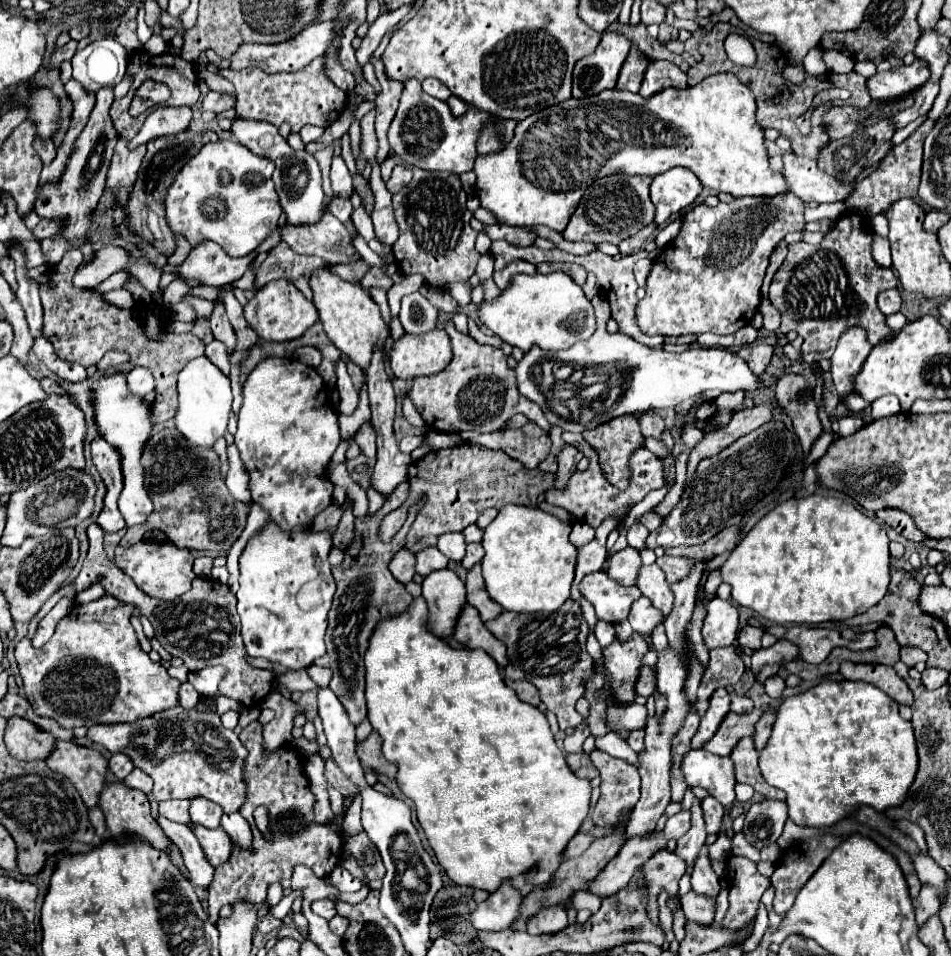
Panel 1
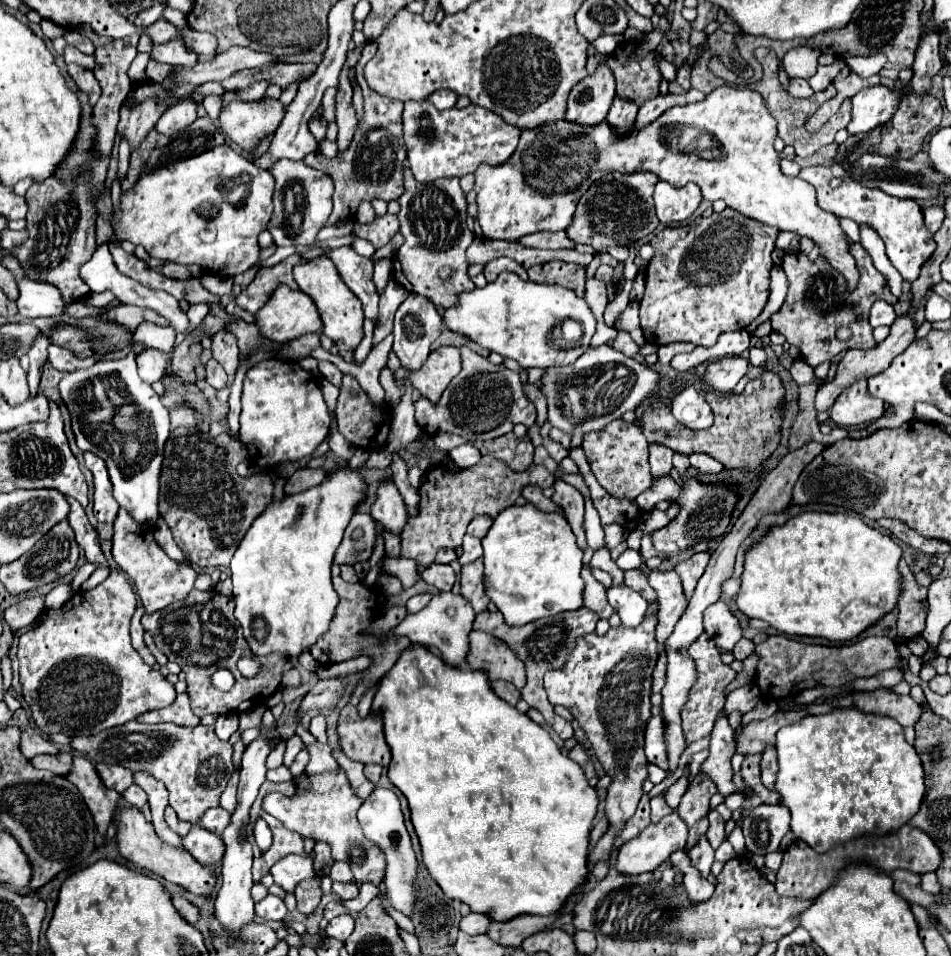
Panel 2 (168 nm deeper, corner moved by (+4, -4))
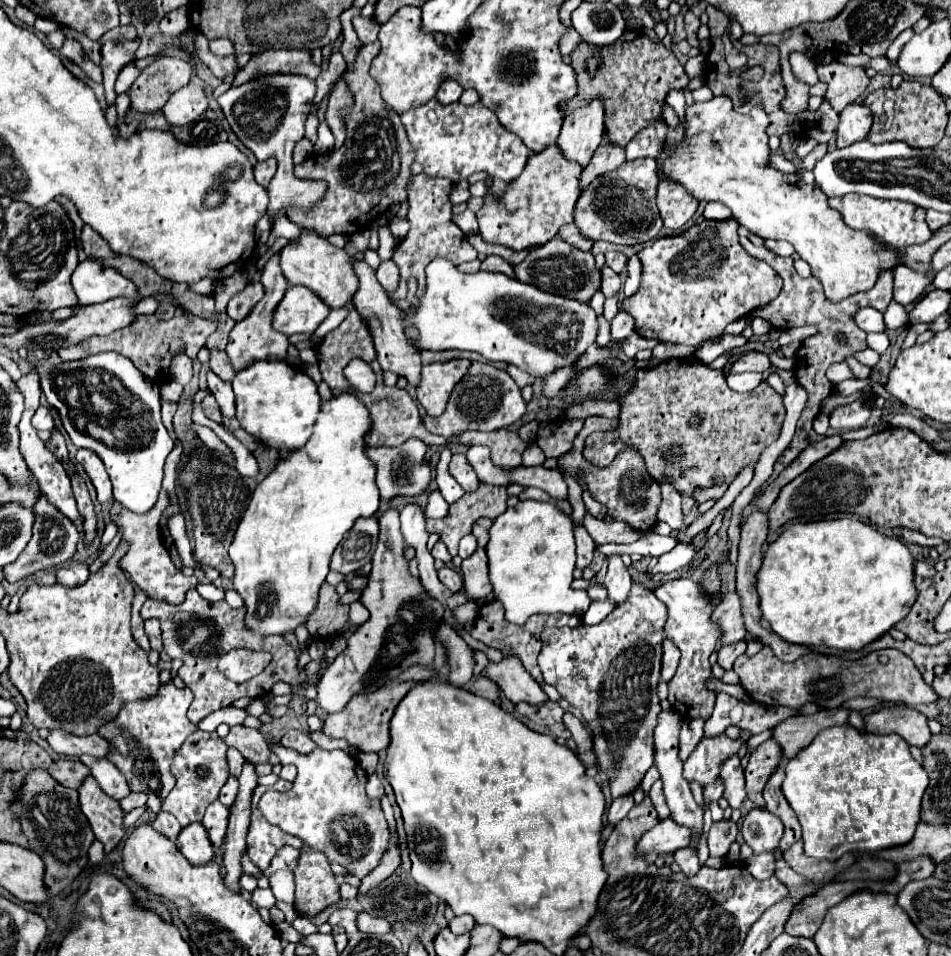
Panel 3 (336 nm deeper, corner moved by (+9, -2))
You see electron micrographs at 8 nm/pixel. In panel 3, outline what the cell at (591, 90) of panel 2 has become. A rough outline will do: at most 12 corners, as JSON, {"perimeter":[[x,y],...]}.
{"perimeter":[[594,99],[572,111],[556,141],[564,159],[582,169],[604,131]]}

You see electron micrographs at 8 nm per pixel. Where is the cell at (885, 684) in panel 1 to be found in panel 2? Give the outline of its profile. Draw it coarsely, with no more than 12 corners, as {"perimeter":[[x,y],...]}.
{"perimeter":[[887,687],[855,691],[865,713],[889,715],[913,727],[921,707],[911,695]]}

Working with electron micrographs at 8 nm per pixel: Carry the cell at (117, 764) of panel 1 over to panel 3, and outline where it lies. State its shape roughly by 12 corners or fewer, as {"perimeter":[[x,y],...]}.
{"perimeter":[[82,755],[104,793],[120,801],[130,793],[124,775],[108,759]]}

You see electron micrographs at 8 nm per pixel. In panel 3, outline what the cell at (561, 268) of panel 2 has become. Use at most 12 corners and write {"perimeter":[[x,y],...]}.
{"perimeter":[[558,237],[514,265],[516,279],[588,303],[594,255]]}

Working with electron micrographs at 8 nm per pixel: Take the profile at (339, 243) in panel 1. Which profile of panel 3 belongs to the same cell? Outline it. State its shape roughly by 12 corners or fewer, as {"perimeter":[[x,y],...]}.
{"perimeter":[[354,261],[356,309],[366,315],[384,371],[420,383],[420,353],[404,335],[374,269]]}

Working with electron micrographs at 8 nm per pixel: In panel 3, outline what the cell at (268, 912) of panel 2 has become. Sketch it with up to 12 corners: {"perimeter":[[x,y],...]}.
{"perimeter":[[260,889],[252,893],[256,907],[272,909],[276,905],[270,889]]}

